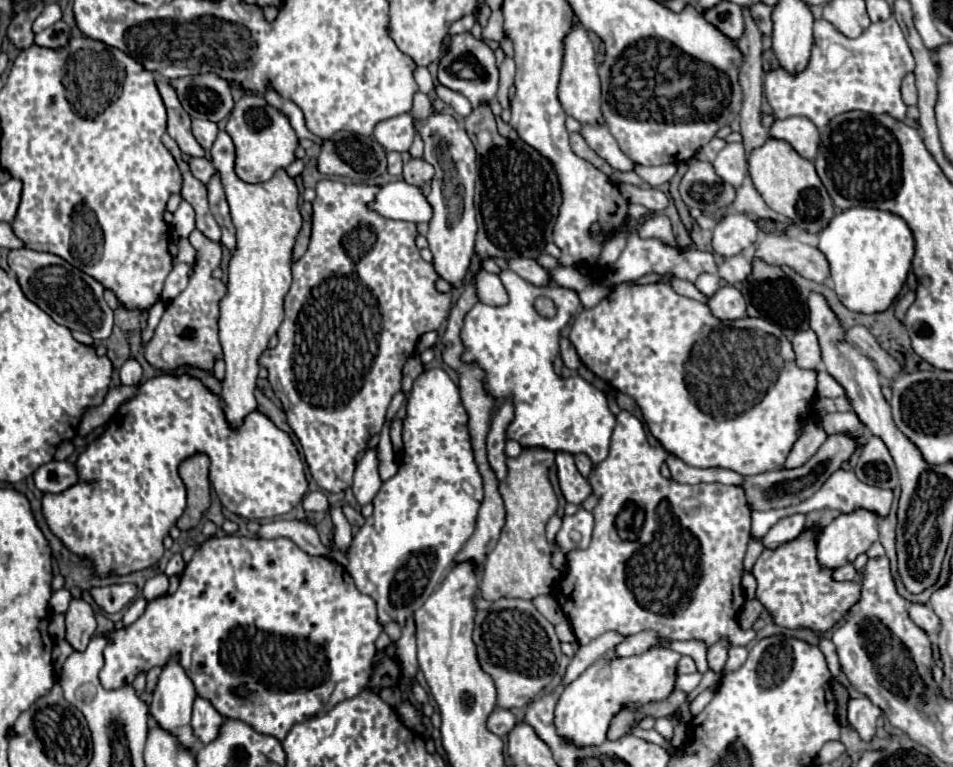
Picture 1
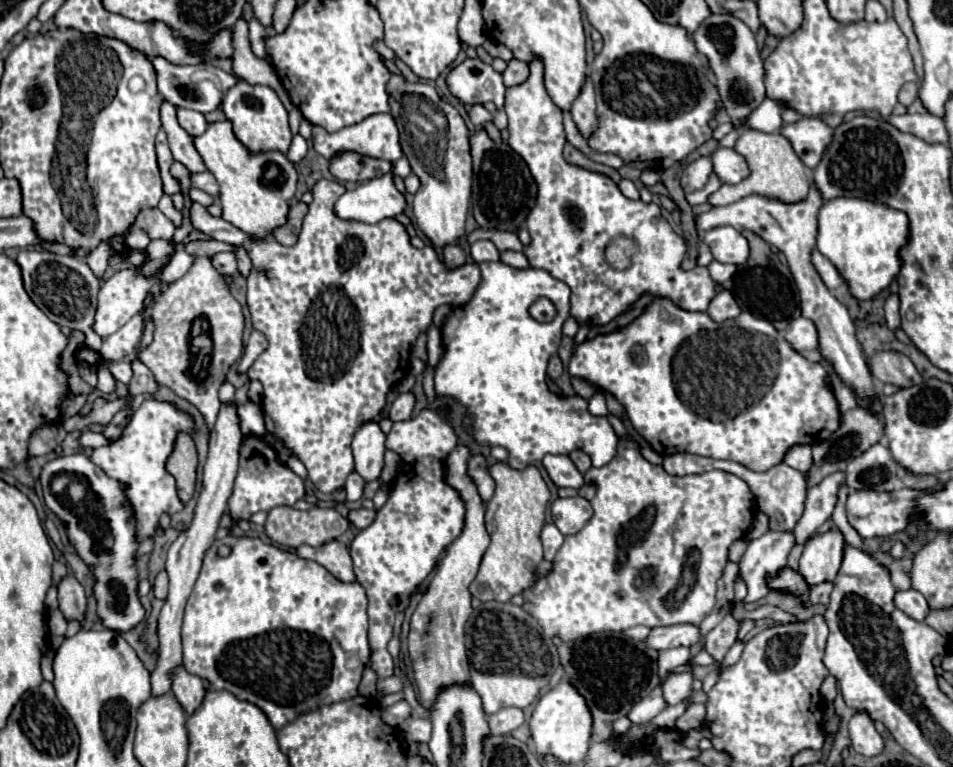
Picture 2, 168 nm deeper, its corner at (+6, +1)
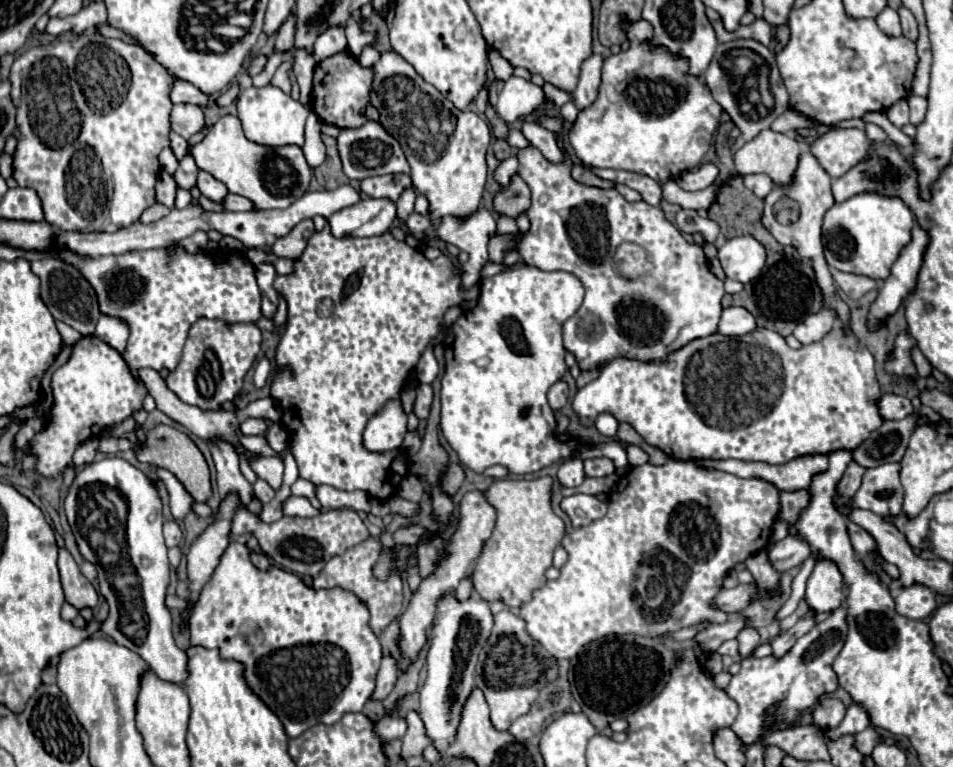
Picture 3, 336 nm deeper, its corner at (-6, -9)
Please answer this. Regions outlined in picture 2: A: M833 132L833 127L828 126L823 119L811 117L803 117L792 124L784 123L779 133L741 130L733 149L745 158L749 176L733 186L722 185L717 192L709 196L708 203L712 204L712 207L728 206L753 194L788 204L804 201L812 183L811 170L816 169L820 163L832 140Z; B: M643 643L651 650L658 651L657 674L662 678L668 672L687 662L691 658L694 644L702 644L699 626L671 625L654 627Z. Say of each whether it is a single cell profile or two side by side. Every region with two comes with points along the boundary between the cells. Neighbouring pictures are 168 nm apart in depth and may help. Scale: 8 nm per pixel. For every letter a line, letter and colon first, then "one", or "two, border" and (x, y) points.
A: two, border (778, 133), (789, 142), (797, 157), (810, 171)
B: two, border (693, 648), (677, 645), (658, 651)

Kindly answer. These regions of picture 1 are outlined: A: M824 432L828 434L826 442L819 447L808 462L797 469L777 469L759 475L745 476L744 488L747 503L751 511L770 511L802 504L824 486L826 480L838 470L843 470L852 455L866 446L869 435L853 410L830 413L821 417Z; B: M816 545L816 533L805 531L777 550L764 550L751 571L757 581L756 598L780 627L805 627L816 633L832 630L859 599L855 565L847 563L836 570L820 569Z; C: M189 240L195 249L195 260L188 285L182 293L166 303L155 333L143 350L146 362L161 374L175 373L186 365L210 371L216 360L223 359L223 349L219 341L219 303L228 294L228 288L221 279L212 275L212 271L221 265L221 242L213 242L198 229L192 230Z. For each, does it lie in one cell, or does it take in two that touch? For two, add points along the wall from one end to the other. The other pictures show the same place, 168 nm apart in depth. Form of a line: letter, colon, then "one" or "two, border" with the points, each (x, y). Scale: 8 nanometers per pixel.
A: two, border (865, 434), (850, 435), (846, 431), (839, 431), (828, 435)
B: two, border (833, 570), (831, 576), (837, 581), (857, 581)
C: one

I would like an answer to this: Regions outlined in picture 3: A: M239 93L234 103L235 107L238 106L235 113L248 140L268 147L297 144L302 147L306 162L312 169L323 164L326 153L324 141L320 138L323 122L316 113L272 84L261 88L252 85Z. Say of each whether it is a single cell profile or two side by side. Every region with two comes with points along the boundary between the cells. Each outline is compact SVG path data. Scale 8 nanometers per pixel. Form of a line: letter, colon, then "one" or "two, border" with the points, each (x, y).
A: two, border (310, 111), (305, 119), (304, 141), (301, 146)

